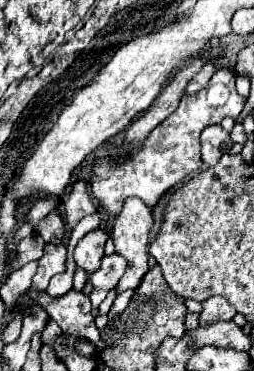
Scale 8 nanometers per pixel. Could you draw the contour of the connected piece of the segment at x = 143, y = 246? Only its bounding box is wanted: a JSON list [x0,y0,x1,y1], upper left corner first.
[111,197,153,293]

